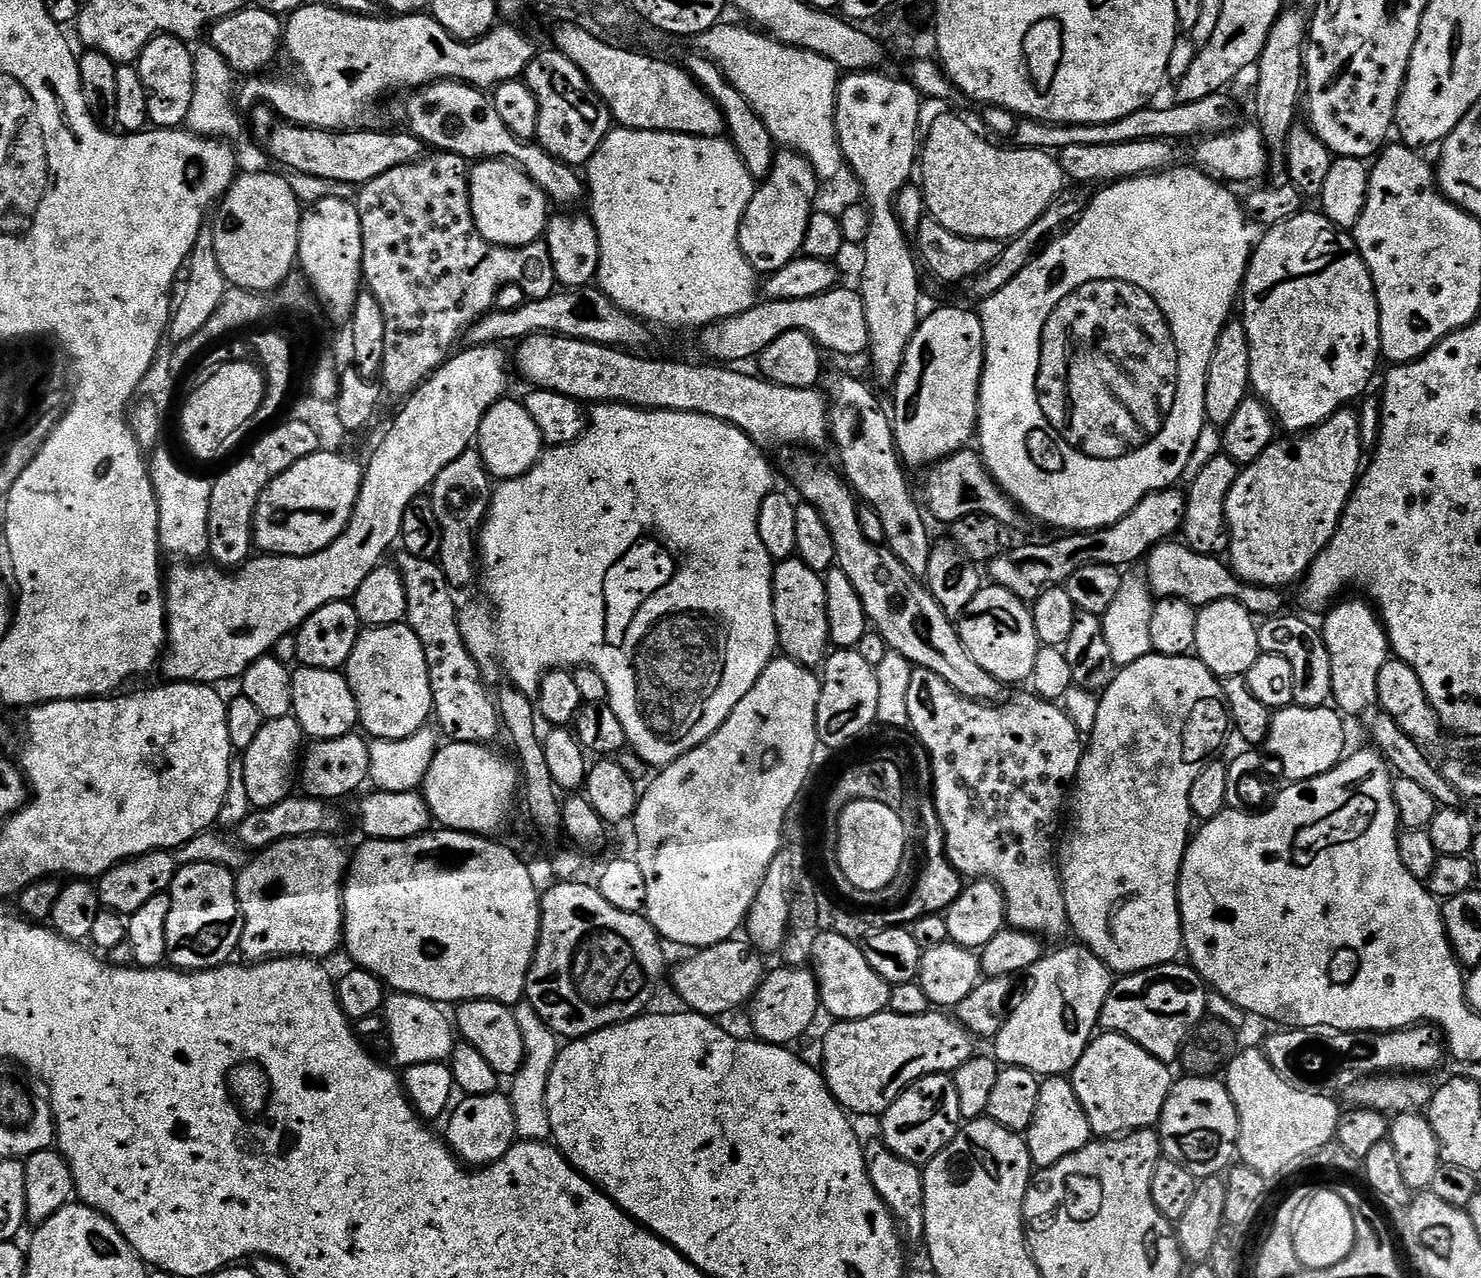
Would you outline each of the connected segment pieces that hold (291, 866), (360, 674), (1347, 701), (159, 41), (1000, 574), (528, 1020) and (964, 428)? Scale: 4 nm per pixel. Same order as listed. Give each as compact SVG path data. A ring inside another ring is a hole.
M331 835L291 837L288 840L278 841L269 848L263 849L259 854L253 855L236 876L236 897L240 903L240 915L244 917L244 929L240 939L239 951L244 952L243 959L248 962L261 960L279 960L282 956L307 956L309 958L325 958L337 947L341 947L344 938L344 881L350 872L350 856L344 853L339 839Z
M407 623L365 627L346 665L348 685L360 715L358 724L369 737L377 740L410 738L425 727L433 715L432 691L426 654L418 634Z
M1361 600L1337 603L1322 623L1324 645L1330 654L1331 703L1348 718L1362 715L1367 708L1377 707L1378 674L1382 674L1382 666L1390 659L1388 631L1375 607Z
M154 36L140 52L138 67L142 86L146 86L146 106L153 129L179 129L190 114L190 102L194 98L194 52L177 36Z
M1179 487L1163 488L1161 492L1151 492L1130 514L1122 517L1117 524L1100 528L1097 532L1078 532L1061 535L1061 540L1049 544L1024 544L1013 547L1006 554L994 558L987 565L986 576L997 588L1010 590L1020 600L1031 602L1044 593L1045 588L1067 585L1074 570L1082 566L1110 566L1127 569L1127 564L1136 564L1145 559L1157 545L1171 541L1181 531L1184 522L1186 496Z
M521 1002L515 1005L514 1011L524 1043L524 1065L510 1080L510 1099L516 1119L516 1134L520 1140L547 1141L551 1137L552 1127L546 1106L546 1086L550 1086L550 1070L554 1070L554 1062L558 1058L562 1044L556 1033L550 1030L550 1026L546 1026L546 1022L538 1018L531 1004Z
M940 308L937 312L932 312L923 317L914 338L910 342L910 346L906 350L906 358L902 362L902 370L900 376L896 379L894 391L896 391L896 409L891 409L890 417L892 422L893 434L896 438L897 450L900 459L909 469L921 468L927 469L933 464L937 464L940 460L953 456L955 452L965 451L969 447L968 444L973 443L974 437L978 432L978 421L980 418L980 380L984 376L984 331L982 330L982 322L979 315L975 311L967 312L964 308Z

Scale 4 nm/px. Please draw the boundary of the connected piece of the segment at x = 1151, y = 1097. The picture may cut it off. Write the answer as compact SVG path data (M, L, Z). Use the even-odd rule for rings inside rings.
M1109 1031L1097 1035L1070 1074L1074 1094L1078 1094L1082 1110L1086 1110L1093 1133L1100 1138L1115 1138L1129 1132L1155 1129L1160 1123L1160 1115L1174 1083L1174 1076L1168 1073L1168 1068L1169 1065L1165 1061L1154 1058L1130 1038Z

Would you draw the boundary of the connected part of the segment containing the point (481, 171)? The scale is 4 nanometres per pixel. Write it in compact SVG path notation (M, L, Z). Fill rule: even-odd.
M482 160L471 165L468 174L468 197L472 203L472 217L483 236L492 244L507 248L521 248L537 243L543 237L550 219L550 201L541 188L510 160Z

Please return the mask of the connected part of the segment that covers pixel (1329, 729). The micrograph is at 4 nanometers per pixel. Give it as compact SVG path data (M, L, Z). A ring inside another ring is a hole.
M1289 706L1273 711L1266 748L1272 751L1273 758L1280 763L1285 781L1309 780L1336 767L1346 755L1344 743L1347 742L1348 736L1344 733L1344 723L1345 717L1332 706L1322 708Z

